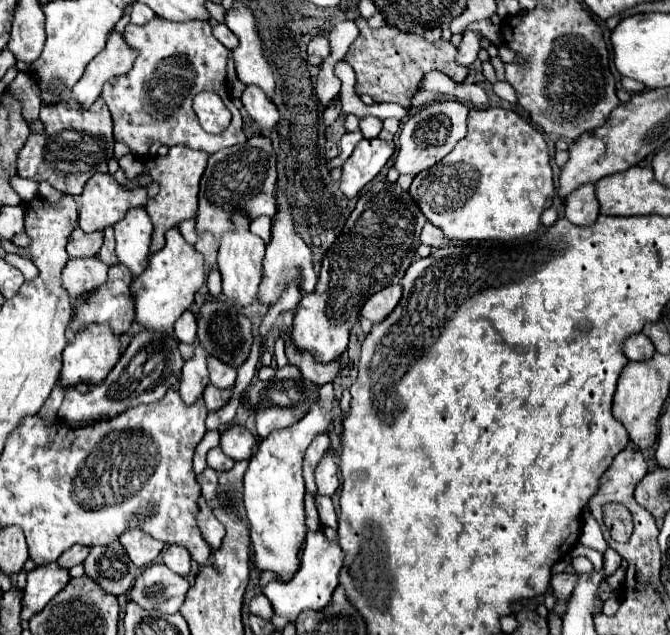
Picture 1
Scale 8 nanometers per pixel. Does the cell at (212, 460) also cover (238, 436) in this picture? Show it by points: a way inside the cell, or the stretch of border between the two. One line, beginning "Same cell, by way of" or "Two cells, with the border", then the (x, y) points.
Two cells, with the border (220, 446), (221, 449), (223, 449), (223, 451), (229, 457), (231, 457), (233, 461), (236, 462)

